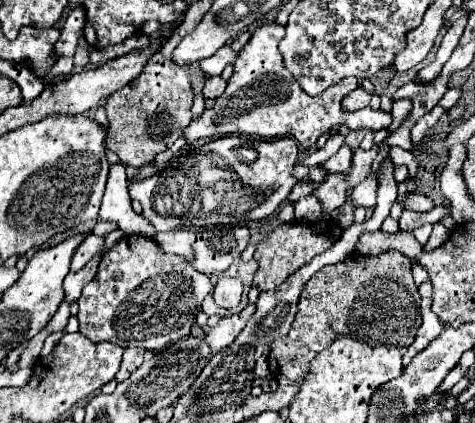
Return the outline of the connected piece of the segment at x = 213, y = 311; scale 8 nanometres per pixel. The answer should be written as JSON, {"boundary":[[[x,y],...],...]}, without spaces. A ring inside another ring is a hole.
{"boundary":[[[207,295],[205,297],[205,301],[203,301],[203,311],[207,313],[207,315],[221,315],[221,317],[225,317],[225,315],[231,315],[233,311],[227,311],[227,309],[221,309],[221,307],[217,307],[215,303],[213,303],[213,297],[211,295]]]}

